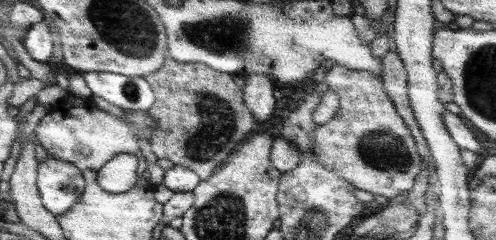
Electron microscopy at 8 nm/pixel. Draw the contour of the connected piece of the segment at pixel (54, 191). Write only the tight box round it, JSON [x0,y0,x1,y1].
[36,155,85,215]

